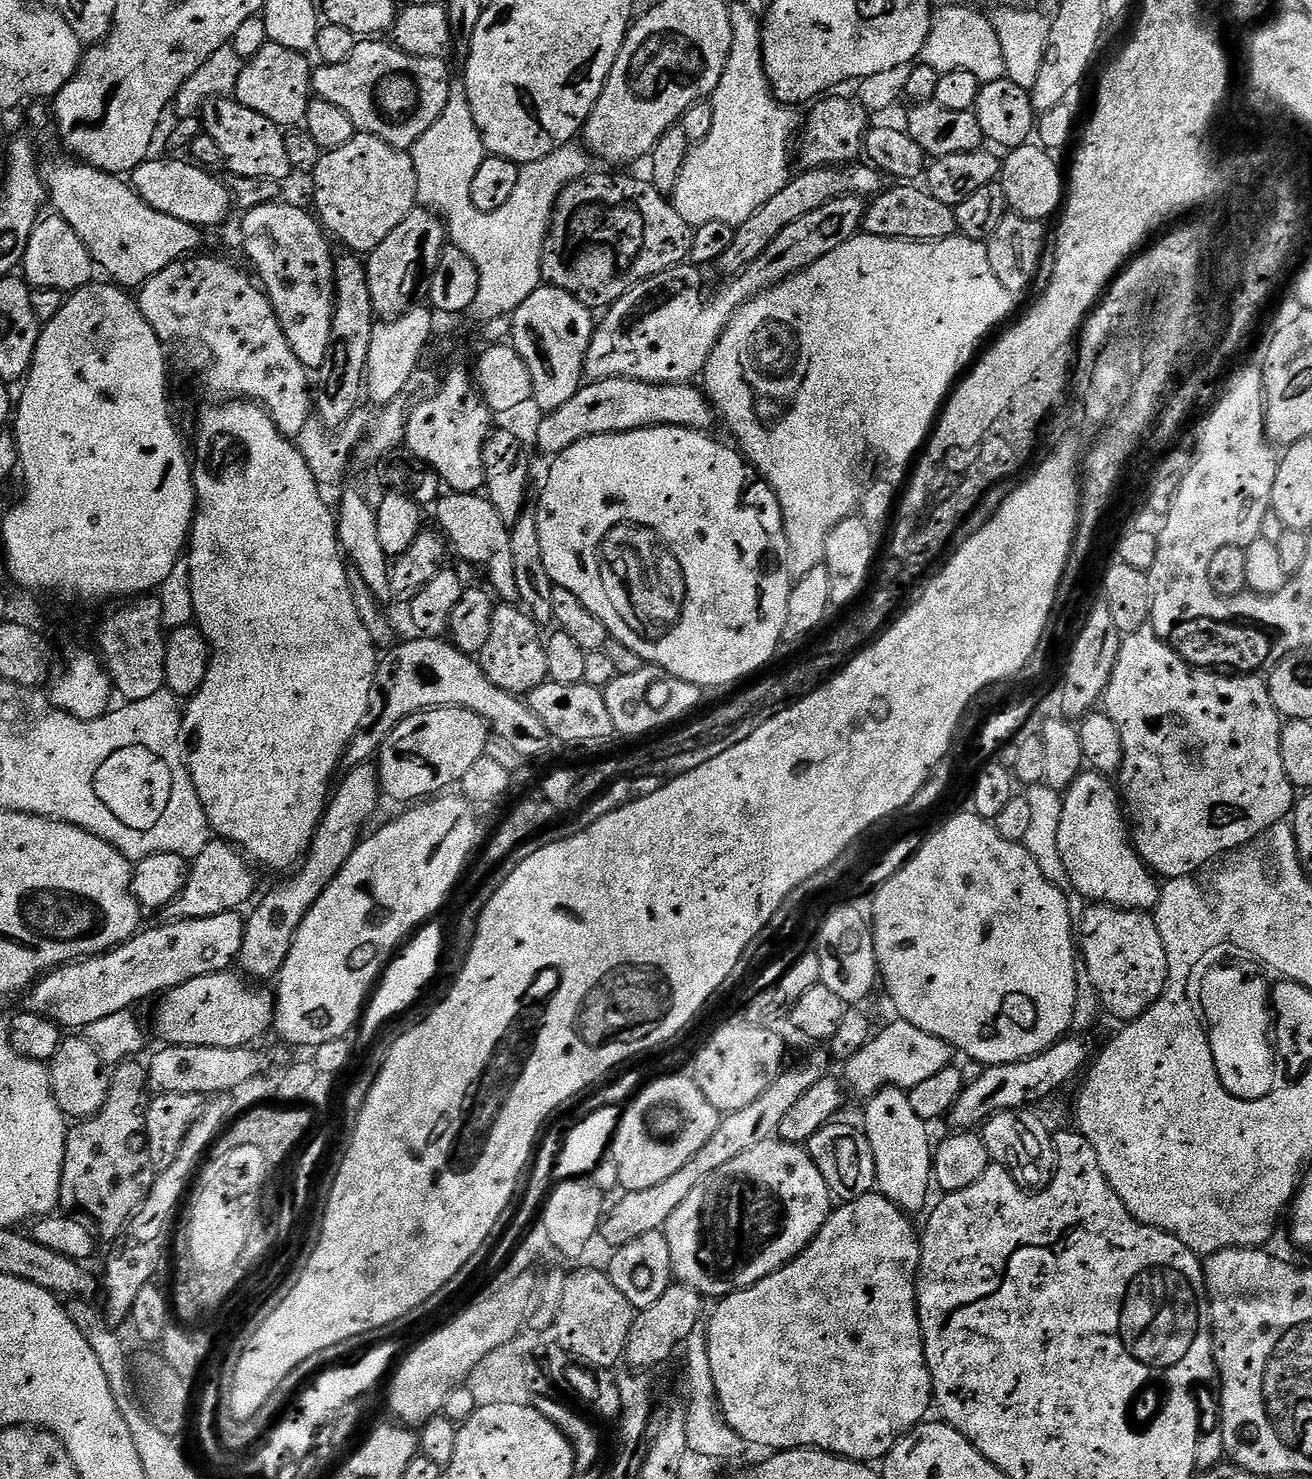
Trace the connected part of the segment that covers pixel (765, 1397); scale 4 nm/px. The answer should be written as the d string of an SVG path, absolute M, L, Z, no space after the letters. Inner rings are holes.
M869 1194L858 1198L857 1200L849 1200L841 1203L839 1207L833 1211L828 1217L828 1221L822 1226L820 1233L814 1237L806 1246L804 1252L796 1256L786 1266L782 1266L776 1272L771 1272L766 1278L762 1278L754 1286L749 1288L737 1288L735 1292L731 1292L729 1296L723 1297L719 1301L720 1304L712 1312L712 1317L707 1317L708 1323L708 1340L709 1340L709 1356L711 1373L714 1378L714 1390L716 1391L717 1402L720 1406L720 1412L724 1416L726 1423L732 1427L744 1441L745 1445L752 1446L757 1444L760 1448L768 1448L764 1450L783 1450L786 1448L821 1448L827 1452L832 1452L836 1456L845 1456L851 1460L862 1460L865 1462L880 1462L888 1455L900 1437L915 1428L916 1425L925 1423L926 1417L929 1415L928 1407L931 1409L934 1404L934 1393L932 1390L932 1379L930 1378L930 1370L926 1362L926 1354L924 1353L924 1337L920 1330L920 1311L916 1308L916 1272L920 1269L920 1238L918 1228L911 1224L909 1217L905 1211L894 1202L887 1200L881 1194Z

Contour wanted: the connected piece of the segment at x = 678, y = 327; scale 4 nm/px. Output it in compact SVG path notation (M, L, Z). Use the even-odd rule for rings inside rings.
M839 196L837 200L826 202L826 206L818 206L818 210L810 210L810 214L802 214L798 222L790 222L766 246L766 250L754 262L747 264L741 272L735 273L713 296L700 296L701 269L691 262L677 264L670 270L662 270L662 274L654 274L642 282L638 282L626 294L622 294L599 317L595 325L592 341L586 350L584 359L585 373L592 380L605 380L621 376L632 380L641 380L651 384L686 384L695 381L703 373L706 362L714 350L720 335L731 322L732 315L747 300L761 296L768 288L788 280L804 268L809 268L818 258L826 258L830 250L842 246L842 242L852 240L861 231L866 204L859 196Z

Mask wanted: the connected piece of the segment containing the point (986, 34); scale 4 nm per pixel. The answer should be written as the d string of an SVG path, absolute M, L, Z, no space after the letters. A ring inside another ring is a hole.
M948 4L933 11L932 33L928 35L928 44L920 51L919 59L941 74L970 70L981 85L1003 79L1005 59L1002 58L1001 42L991 19L983 11L964 4Z

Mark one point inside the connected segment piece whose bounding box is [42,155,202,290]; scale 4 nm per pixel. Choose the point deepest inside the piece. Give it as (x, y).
(129, 240)

